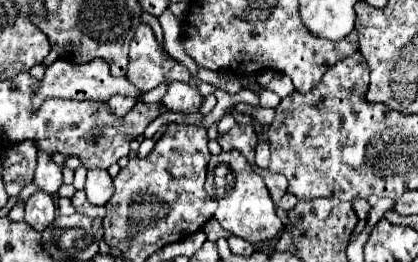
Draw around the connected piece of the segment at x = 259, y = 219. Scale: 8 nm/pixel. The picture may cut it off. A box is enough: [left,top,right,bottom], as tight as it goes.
[206,150,282,244]

